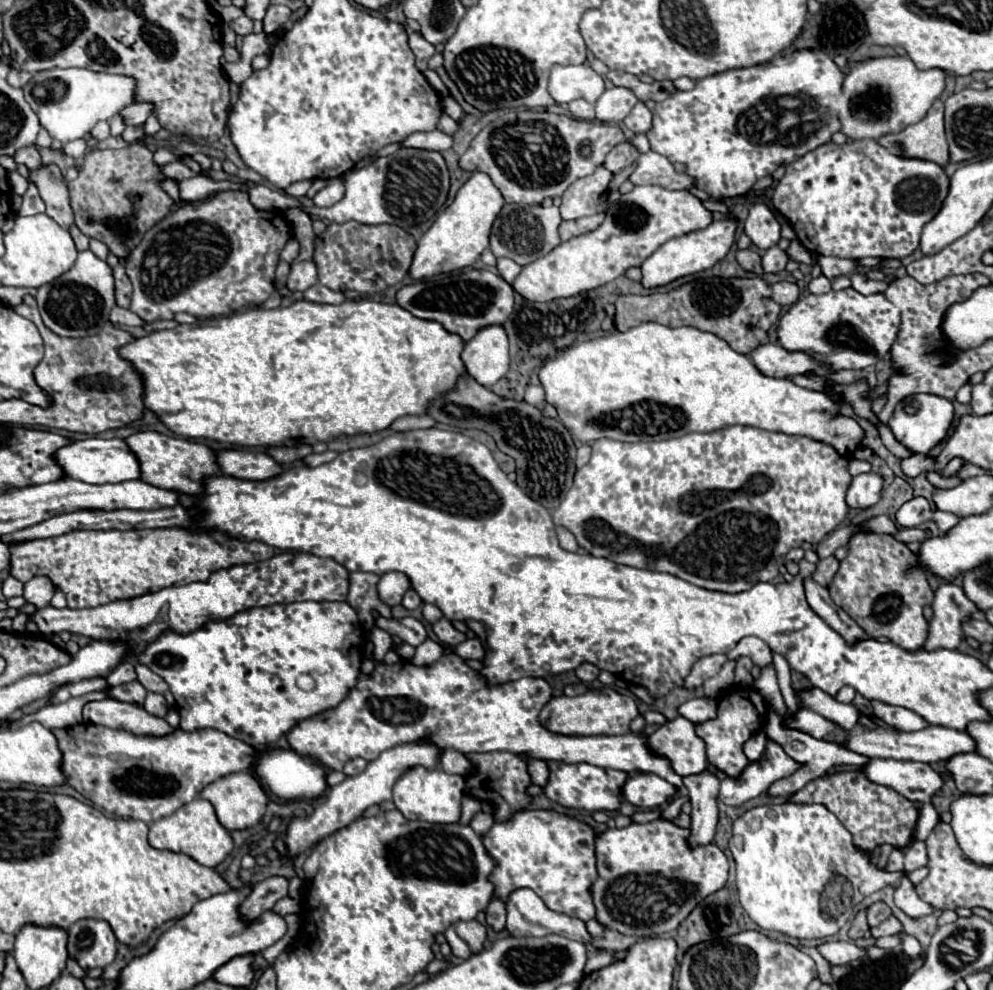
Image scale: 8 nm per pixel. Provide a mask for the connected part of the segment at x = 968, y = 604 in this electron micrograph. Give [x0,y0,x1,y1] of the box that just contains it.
[925,583,977,651]

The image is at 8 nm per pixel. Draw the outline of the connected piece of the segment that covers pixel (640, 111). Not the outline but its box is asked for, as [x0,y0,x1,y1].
[623,101,651,133]

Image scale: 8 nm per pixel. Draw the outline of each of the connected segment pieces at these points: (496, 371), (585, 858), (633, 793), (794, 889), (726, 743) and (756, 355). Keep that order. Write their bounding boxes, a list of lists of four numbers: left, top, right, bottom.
[[463,327,509,387],[483,809,597,931],[623,773,677,807],[729,803,905,939],[697,689,767,775],[749,345,827,377]]

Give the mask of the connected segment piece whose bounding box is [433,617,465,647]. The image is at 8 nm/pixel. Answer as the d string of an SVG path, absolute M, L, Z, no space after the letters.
M439 619L437 623L433 623L433 631L435 631L435 635L439 637L439 641L441 643L447 643L449 647L455 647L455 645L459 645L459 643L463 643L465 641L465 635L461 633L461 631L457 631L453 625L451 625L451 621L449 619Z

